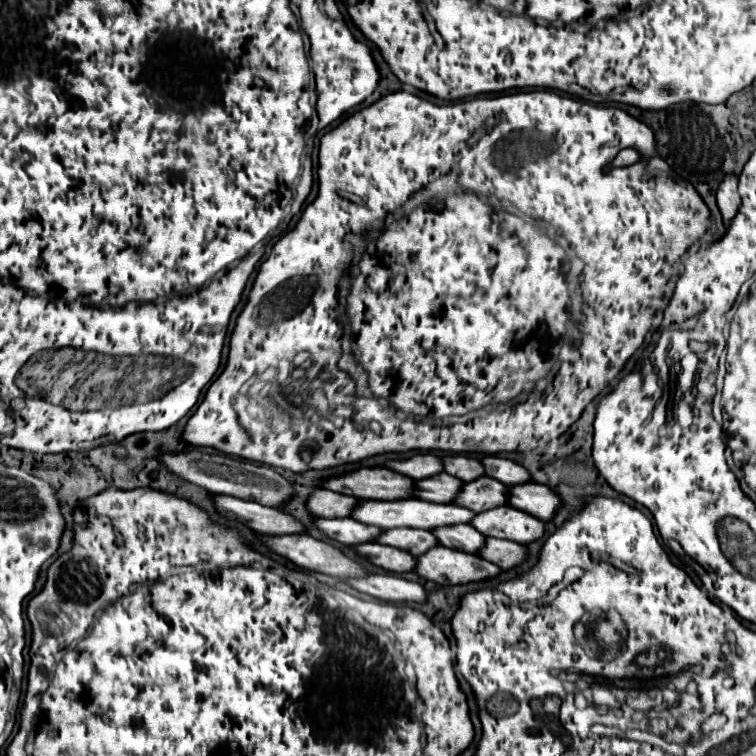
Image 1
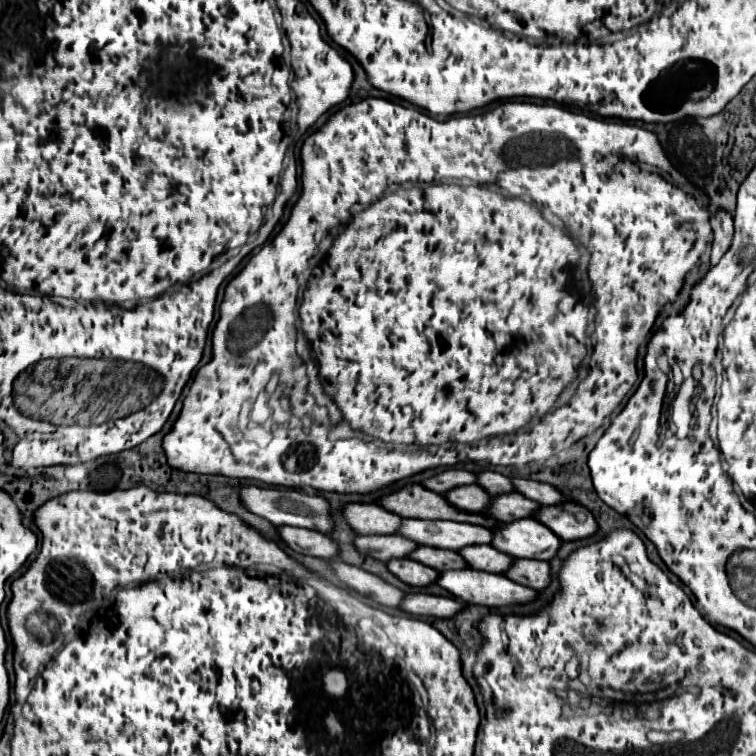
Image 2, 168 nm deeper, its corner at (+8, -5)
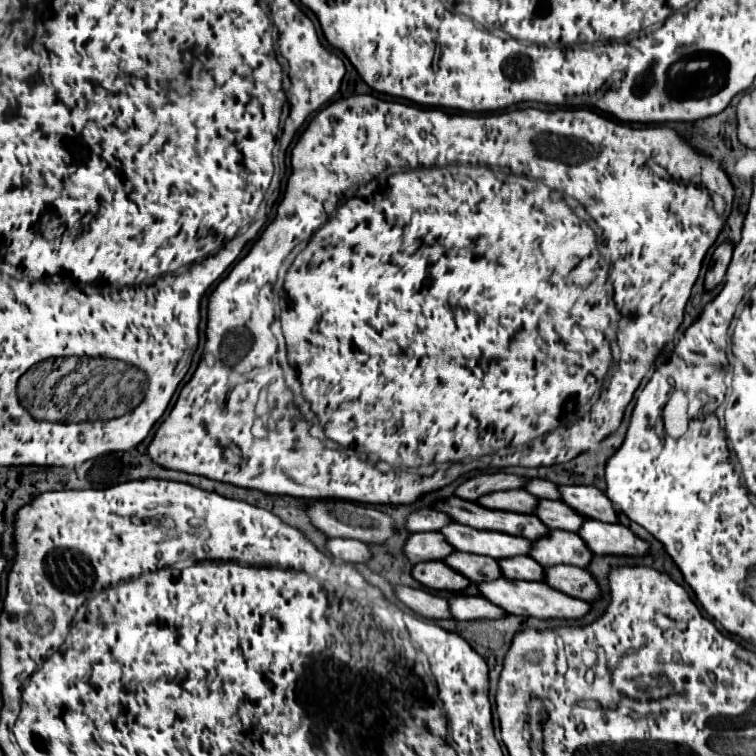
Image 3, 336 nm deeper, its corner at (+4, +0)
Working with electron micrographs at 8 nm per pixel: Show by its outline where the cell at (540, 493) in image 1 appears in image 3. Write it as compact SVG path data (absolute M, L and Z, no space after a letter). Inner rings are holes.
M586 519L578 535L596 555L646 557L650 553L650 543L636 537L624 525L610 525L596 519Z

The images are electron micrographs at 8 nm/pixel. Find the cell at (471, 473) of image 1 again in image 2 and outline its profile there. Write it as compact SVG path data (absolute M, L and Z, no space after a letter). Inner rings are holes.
M484 470L476 474L476 484L484 490L488 490L488 494L502 494L502 492L512 492L512 484L510 478L492 472L492 470Z

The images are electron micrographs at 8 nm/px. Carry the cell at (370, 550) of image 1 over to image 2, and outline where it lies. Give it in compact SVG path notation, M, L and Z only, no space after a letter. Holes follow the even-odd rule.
M392 558L386 562L386 568L394 576L398 576L404 584L410 584L410 586L428 586L438 576L438 572L432 570L430 566L424 566L410 558Z

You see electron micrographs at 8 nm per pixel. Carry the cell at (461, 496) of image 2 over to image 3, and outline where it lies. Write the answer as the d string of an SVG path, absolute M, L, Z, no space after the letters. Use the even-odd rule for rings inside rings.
M524 489L490 493L490 495L478 499L478 503L480 503L482 507L500 509L500 511L514 511L514 513L524 513L524 515L536 511L536 501L540 501L540 499L528 495Z

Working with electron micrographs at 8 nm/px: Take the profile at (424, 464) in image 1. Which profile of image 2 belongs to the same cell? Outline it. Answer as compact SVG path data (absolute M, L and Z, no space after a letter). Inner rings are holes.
M446 468L442 470L440 474L434 474L430 476L428 480L424 480L424 488L432 490L432 492L438 492L438 494L444 494L446 490L454 488L454 486L462 486L462 484L474 484L476 482L476 476L472 472L466 472L466 470L458 470L458 468Z

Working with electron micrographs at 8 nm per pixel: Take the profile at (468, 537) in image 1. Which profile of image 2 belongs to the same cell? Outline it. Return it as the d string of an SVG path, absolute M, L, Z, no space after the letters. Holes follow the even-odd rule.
M484 544L484 546L464 546L464 550L458 550L458 554L464 558L464 562L476 570L486 570L494 574L504 574L508 566L512 564L512 556L498 552L496 548Z

